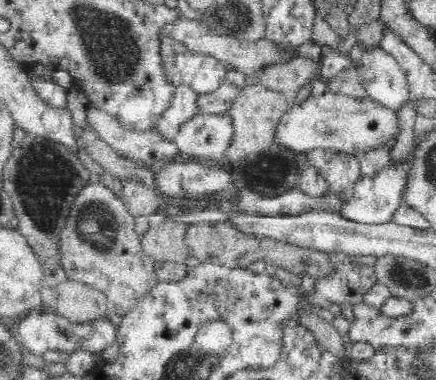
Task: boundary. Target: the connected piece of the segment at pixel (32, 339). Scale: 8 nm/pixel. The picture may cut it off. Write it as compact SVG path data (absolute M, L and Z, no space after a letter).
M36 309L21 318L17 324L16 341L20 342L27 352L34 355L43 355L47 351L60 351L61 354L70 354L79 350L91 350L91 353L101 354L105 346L109 347L115 339L115 329L107 320L93 320L93 322L81 322L71 324L67 317L60 313L53 314L44 309Z

